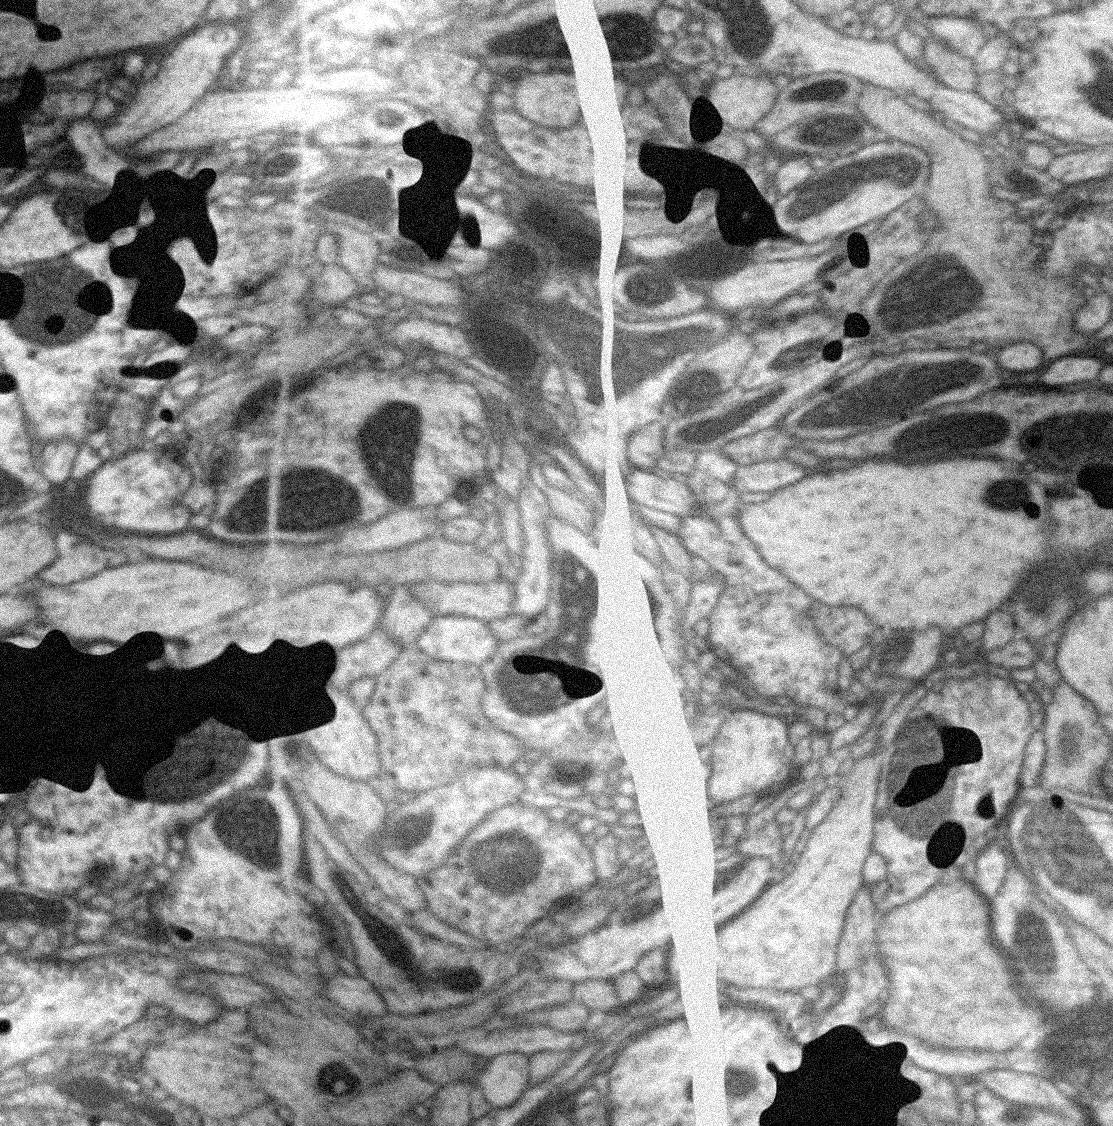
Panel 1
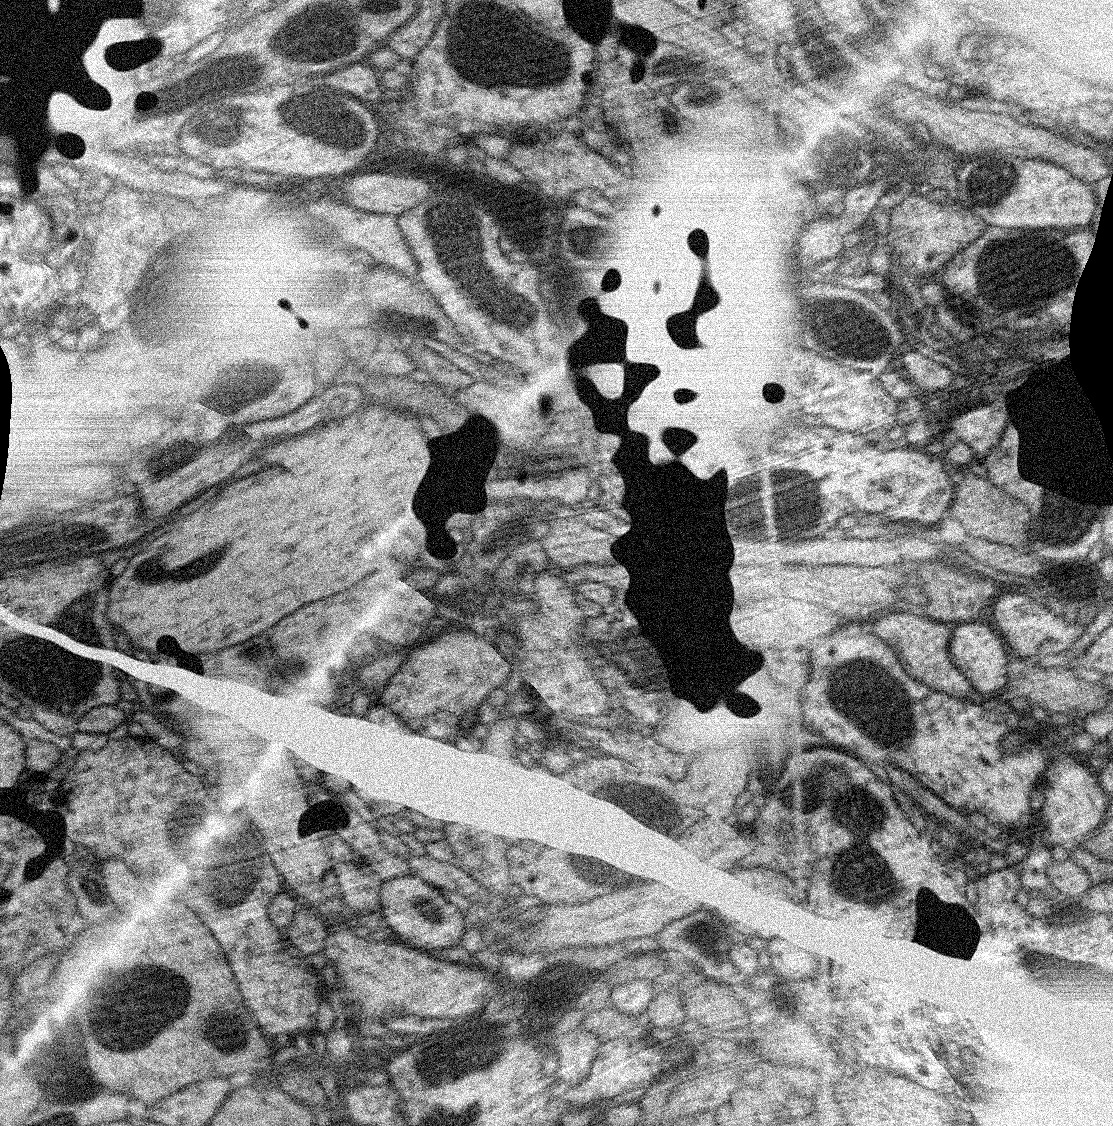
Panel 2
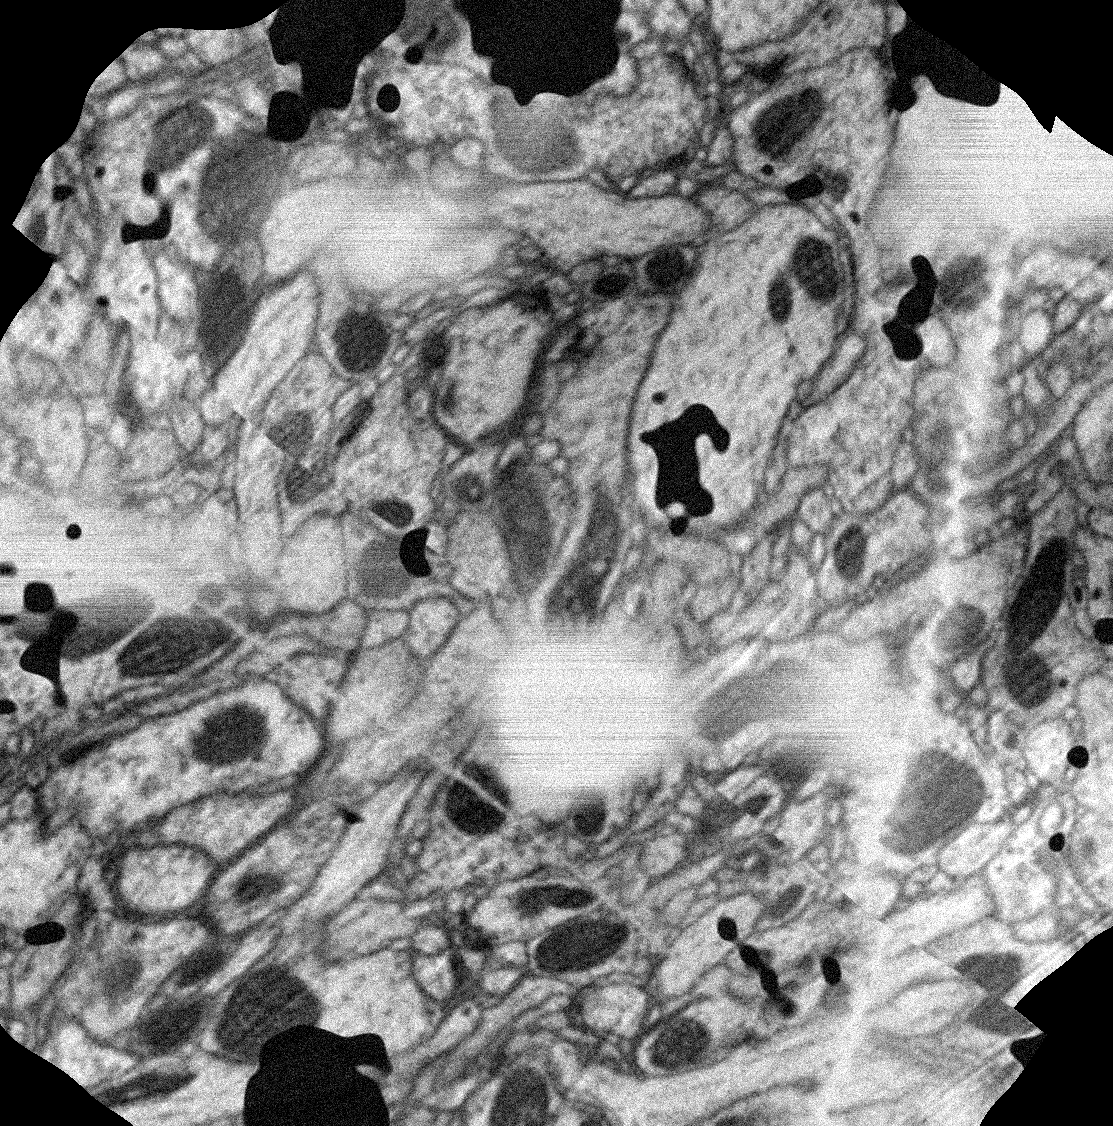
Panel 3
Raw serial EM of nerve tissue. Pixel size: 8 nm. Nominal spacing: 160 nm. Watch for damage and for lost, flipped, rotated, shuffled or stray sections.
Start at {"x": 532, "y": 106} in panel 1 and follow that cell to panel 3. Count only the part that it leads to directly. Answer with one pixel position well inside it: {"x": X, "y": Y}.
{"x": 969, "y": 852}

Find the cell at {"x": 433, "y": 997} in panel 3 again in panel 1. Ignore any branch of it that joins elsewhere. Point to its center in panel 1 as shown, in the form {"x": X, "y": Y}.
{"x": 56, "y": 457}

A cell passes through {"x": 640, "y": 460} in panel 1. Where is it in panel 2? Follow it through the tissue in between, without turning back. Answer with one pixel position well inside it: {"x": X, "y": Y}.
{"x": 441, "y": 372}

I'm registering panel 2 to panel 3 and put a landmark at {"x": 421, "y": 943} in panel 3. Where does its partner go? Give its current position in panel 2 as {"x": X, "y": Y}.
{"x": 963, "y": 451}

